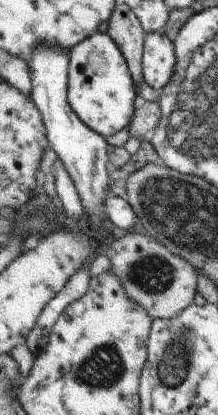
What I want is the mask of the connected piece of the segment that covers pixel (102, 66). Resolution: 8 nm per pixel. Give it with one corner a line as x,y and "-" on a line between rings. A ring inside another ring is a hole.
108,31
106,33
98,32
73,47
69,65
70,105
88,127
101,133
107,139
128,128
134,117
134,108
139,104
135,82
121,47
118,47
117,41

